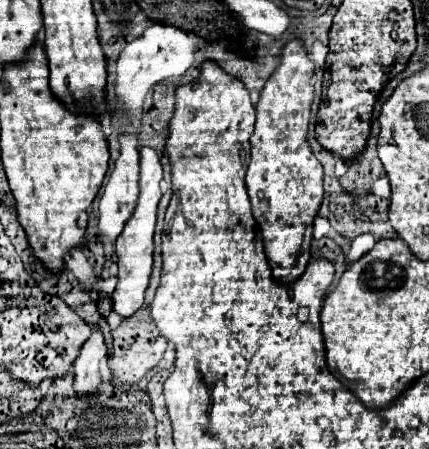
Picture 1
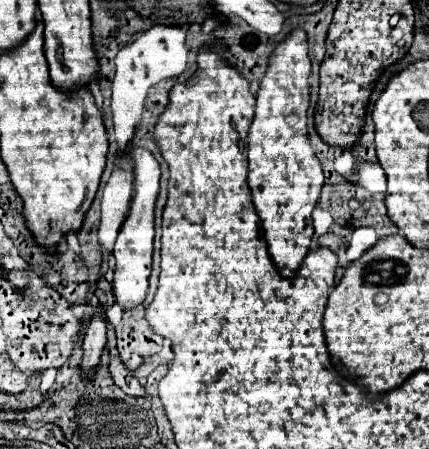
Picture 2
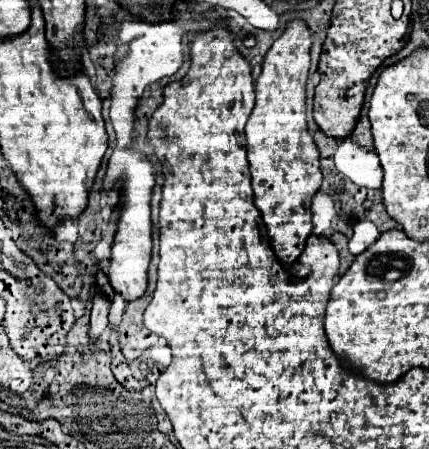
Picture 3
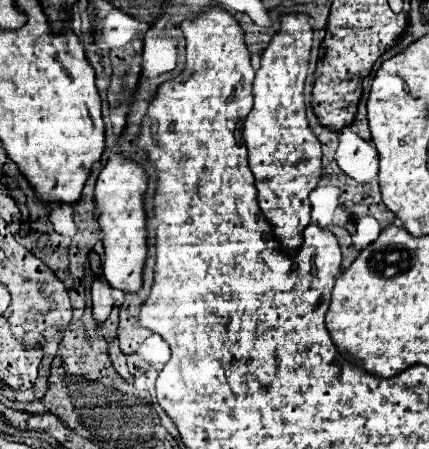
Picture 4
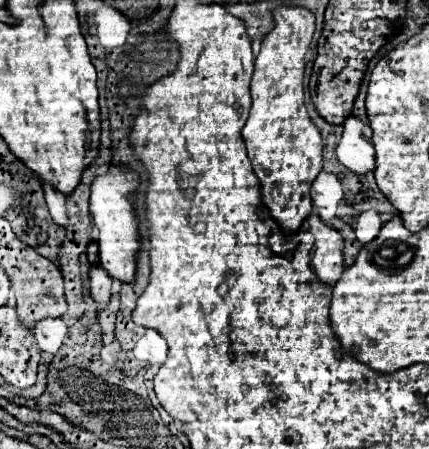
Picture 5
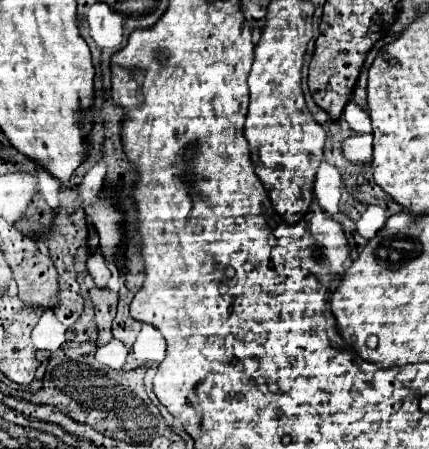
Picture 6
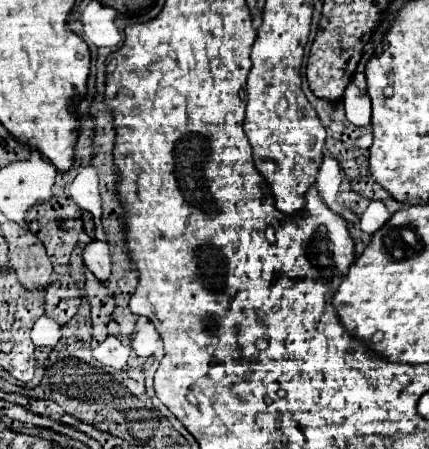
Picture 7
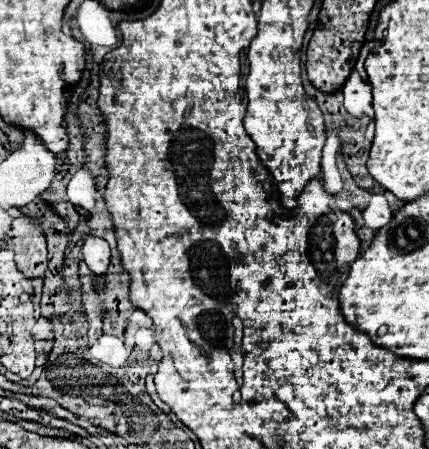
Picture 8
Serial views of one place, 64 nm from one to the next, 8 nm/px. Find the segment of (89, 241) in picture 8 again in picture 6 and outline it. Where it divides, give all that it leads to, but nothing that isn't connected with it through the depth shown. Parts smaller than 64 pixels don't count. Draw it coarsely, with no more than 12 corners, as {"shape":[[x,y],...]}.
{"shape":[[100,248],[90,252],[86,266],[94,284],[106,288],[110,268]]}

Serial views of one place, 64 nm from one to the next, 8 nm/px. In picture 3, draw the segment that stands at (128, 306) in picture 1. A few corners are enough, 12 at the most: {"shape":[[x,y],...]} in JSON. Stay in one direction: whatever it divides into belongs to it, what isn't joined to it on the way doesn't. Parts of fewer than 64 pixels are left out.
{"shape":[[114,150],[102,180],[118,188],[108,280],[124,300],[146,292],[154,168]]}

